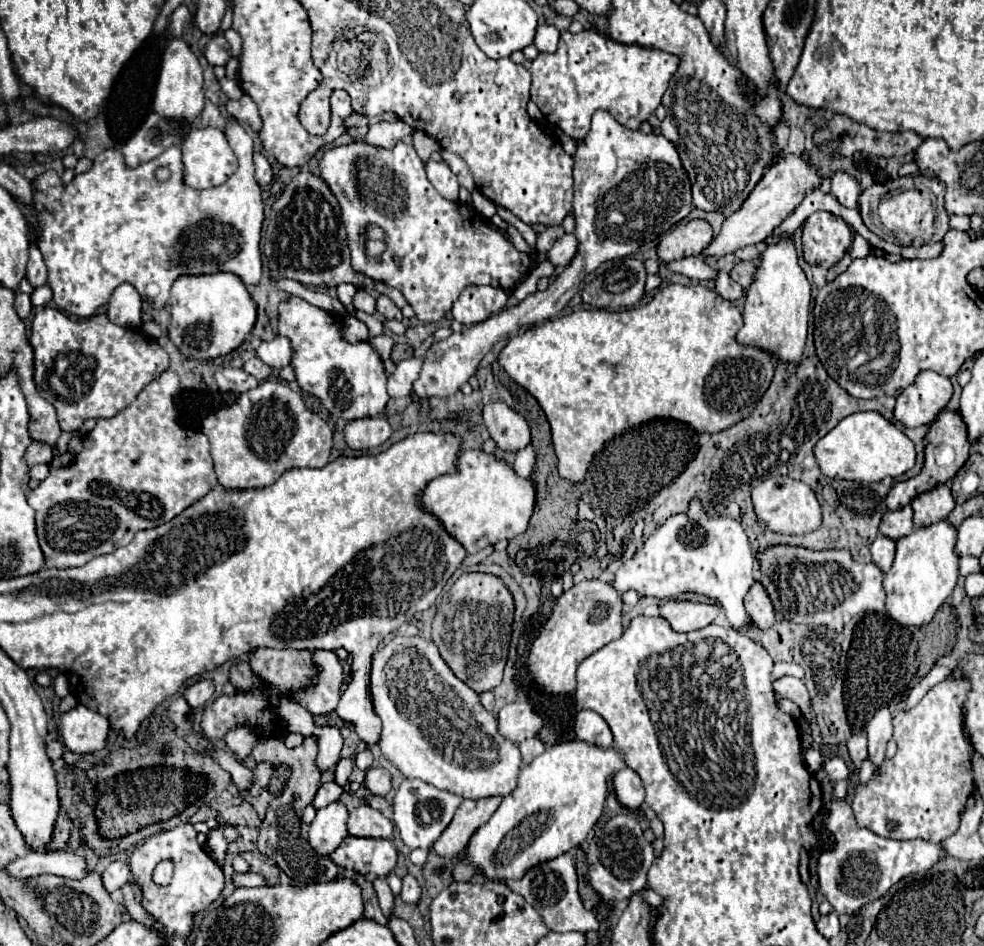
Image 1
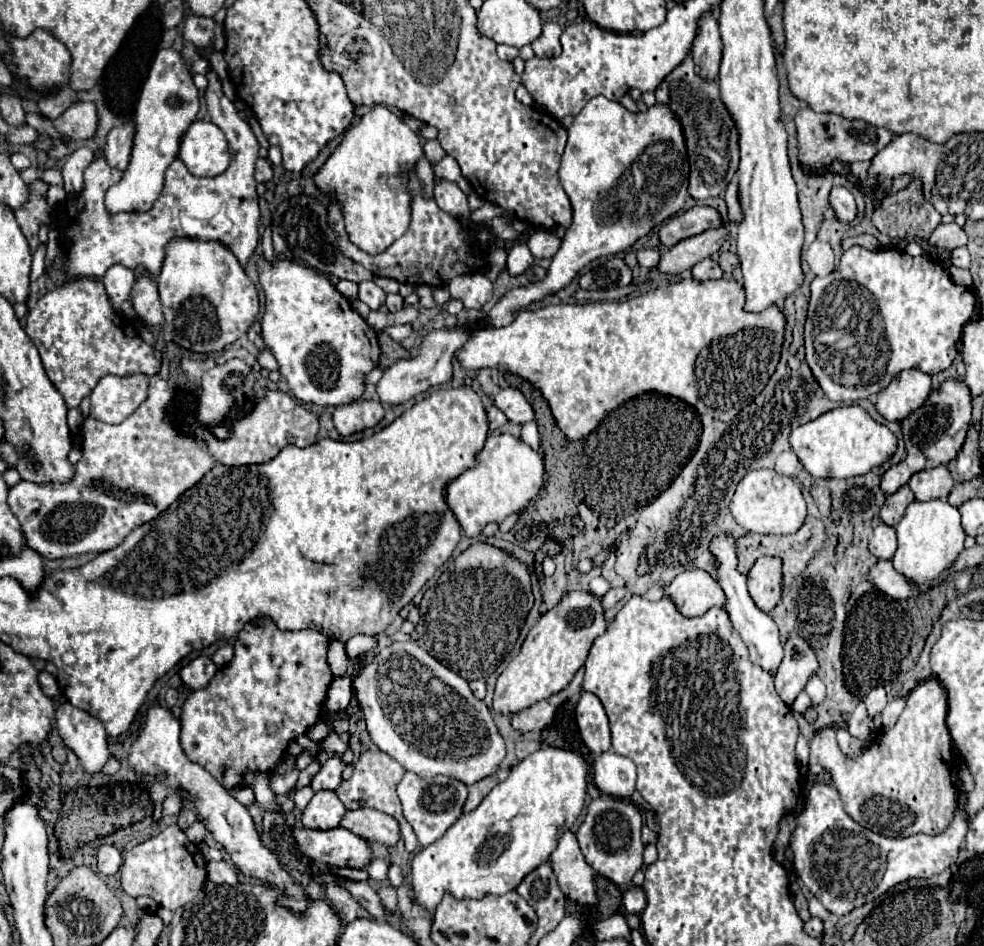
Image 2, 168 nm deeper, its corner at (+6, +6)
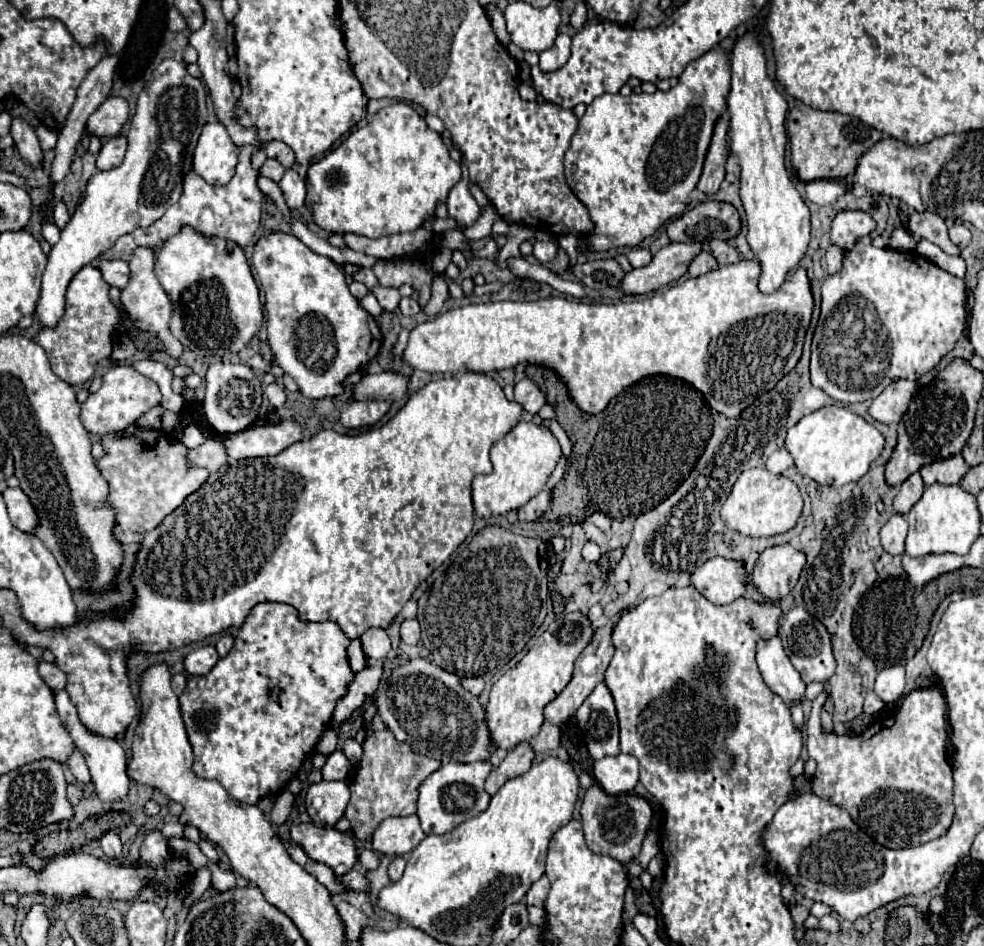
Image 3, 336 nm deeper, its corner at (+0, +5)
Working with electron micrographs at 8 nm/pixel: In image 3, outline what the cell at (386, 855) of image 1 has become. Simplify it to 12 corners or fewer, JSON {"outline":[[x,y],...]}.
{"outline":[[301,823],[291,841],[337,875],[359,861],[355,839],[335,827]]}

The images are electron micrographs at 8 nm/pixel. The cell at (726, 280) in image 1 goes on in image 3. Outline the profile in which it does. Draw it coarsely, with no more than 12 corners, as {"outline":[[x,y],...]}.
{"outline":[[703,251],[691,261],[689,275],[701,277],[715,271],[711,251]]}

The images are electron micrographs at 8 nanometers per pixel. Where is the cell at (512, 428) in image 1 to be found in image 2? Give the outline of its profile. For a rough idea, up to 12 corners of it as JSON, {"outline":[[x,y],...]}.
{"outline":[[505,388],[493,402],[517,424],[533,420],[519,388]]}

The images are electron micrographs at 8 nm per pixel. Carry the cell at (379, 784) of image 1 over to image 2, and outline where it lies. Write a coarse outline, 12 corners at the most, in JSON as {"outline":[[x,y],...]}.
{"outline":[[381,750],[355,762],[337,788],[347,810],[375,808],[401,824],[405,848],[419,848],[403,818],[397,784],[405,770]]}

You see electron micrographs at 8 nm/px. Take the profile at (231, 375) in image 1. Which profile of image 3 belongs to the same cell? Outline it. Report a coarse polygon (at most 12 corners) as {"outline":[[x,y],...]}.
{"outline":[[247,365],[207,369],[203,415],[217,433],[255,421],[261,383]]}

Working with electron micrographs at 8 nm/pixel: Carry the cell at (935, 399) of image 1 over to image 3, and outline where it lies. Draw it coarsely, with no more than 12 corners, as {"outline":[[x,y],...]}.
{"outline":[[917,381],[891,383],[869,407],[879,423],[899,423]]}

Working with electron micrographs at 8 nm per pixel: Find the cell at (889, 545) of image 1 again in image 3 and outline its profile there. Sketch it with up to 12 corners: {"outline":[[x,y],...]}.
{"outline":[[895,513],[879,531],[881,545],[891,555],[903,555],[907,521]]}

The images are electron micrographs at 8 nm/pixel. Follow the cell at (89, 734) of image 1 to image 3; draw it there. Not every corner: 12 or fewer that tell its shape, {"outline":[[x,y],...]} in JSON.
{"outline":[[65,691],[57,713],[87,761],[97,795],[123,799],[129,791],[125,751],[91,733]]}

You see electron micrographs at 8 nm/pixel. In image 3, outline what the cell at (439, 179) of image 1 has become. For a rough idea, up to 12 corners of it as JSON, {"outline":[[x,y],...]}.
{"outline":[[461,161],[461,181],[449,191],[447,209],[461,227],[479,217],[469,193],[469,173]]}

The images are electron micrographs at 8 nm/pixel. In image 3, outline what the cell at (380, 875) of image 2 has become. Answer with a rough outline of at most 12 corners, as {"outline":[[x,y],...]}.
{"outline":[[375,851],[359,855],[367,871],[375,871],[381,861]]}

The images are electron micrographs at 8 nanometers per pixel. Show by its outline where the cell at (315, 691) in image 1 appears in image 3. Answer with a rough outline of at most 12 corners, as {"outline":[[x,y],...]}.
{"outline":[[353,639],[347,647],[347,657],[353,673],[367,663],[361,641]]}

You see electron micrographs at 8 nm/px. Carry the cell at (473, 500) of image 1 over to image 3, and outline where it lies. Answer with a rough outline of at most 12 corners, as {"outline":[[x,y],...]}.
{"outline":[[517,423],[473,479],[475,517],[521,509],[545,487],[561,447]]}

